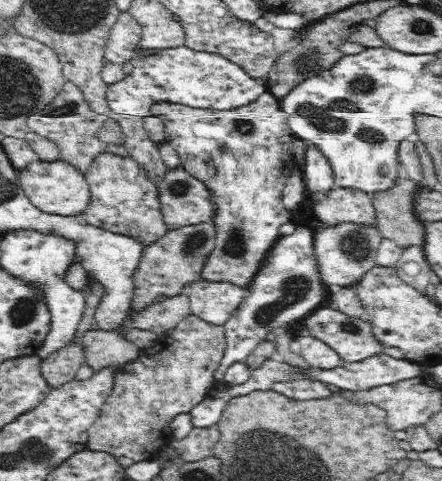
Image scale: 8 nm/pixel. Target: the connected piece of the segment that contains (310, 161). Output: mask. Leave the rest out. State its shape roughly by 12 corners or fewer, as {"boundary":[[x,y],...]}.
{"boundary":[[315,145],[302,164],[305,187],[317,197],[334,189],[326,155]]}

